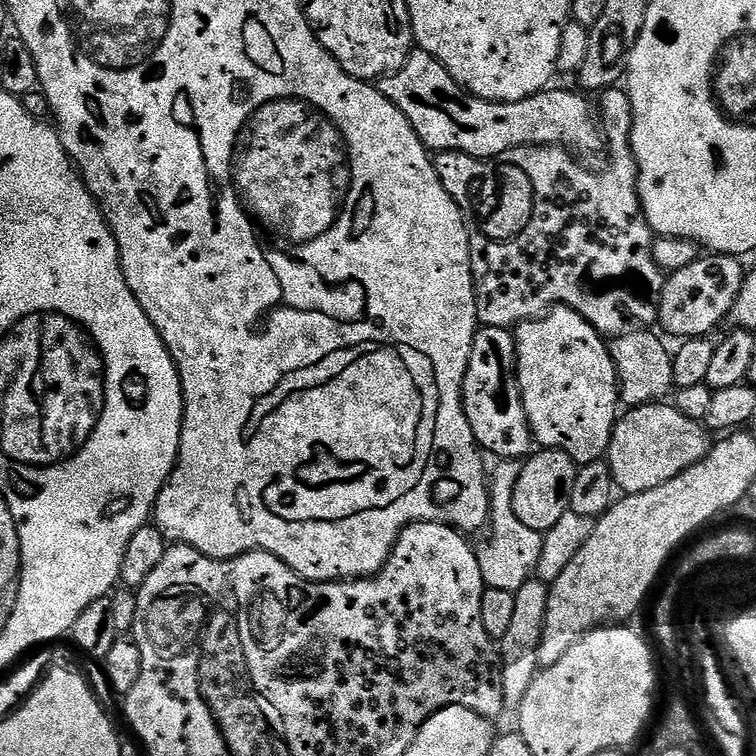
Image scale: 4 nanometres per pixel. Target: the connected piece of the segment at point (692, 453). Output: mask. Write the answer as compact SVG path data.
M671 403L643 404L642 407L629 409L626 414L617 419L606 453L611 476L617 489L625 495L657 489L703 460L711 448L710 434L705 425L686 417Z

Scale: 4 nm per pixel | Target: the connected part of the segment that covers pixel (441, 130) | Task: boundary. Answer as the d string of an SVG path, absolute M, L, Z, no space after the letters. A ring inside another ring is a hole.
M419 50L409 52L407 62L397 72L381 76L378 87L383 96L390 98L390 102L394 102L394 106L398 106L398 110L402 110L402 114L406 114L410 126L414 126L424 147L433 153L456 152L455 154L472 156L476 160L493 160L496 156L506 154L515 148L527 148L530 144L554 144L584 157L590 155L591 152L598 151L599 148L601 151L606 144L593 105L591 108L587 98L579 96L579 94L584 95L579 91L576 93L545 90L522 102L510 102L509 104L483 100L465 90L452 77L450 70L446 70L446 66L442 66L442 62L438 62L430 54Z

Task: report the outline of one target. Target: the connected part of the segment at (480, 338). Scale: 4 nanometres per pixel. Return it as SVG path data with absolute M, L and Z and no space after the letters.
M484 326L477 331L464 379L464 413L468 416L470 430L474 430L476 443L484 450L492 448L494 457L519 460L533 451L532 431L524 413L520 383L516 377L516 337L509 329Z

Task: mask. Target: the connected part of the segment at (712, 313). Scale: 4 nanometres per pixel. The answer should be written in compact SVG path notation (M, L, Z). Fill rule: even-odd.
M704 254L690 266L671 273L664 281L658 305L658 324L672 336L704 338L711 328L719 326L732 315L732 307L744 286L746 268L735 256Z

